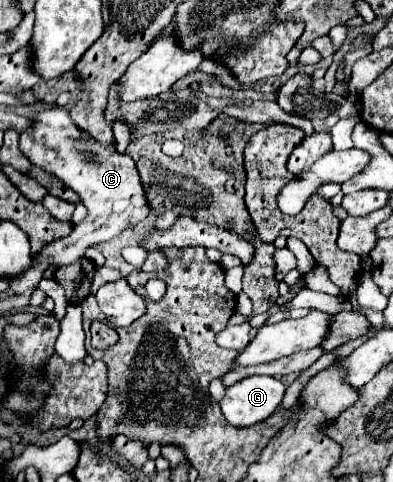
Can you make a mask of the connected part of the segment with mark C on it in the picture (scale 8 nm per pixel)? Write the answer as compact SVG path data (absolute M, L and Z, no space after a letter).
M44 111L38 117L34 117L34 127L20 133L20 151L32 161L32 165L52 173L54 177L64 181L64 185L74 189L80 195L82 203L88 207L88 217L82 223L78 223L68 237L56 239L56 241L48 243L48 247L44 247L44 251L40 251L40 255L32 255L32 265L36 265L40 261L48 261L54 267L72 265L82 259L86 249L90 249L92 245L110 241L112 237L120 235L130 225L136 225L138 221L146 219L152 211L146 191L144 191L144 185L140 181L136 163L132 163L132 157L128 153L118 153L118 149L114 145L104 145L98 139L90 139L90 135L86 131L80 131L76 125L72 125L68 111Z

